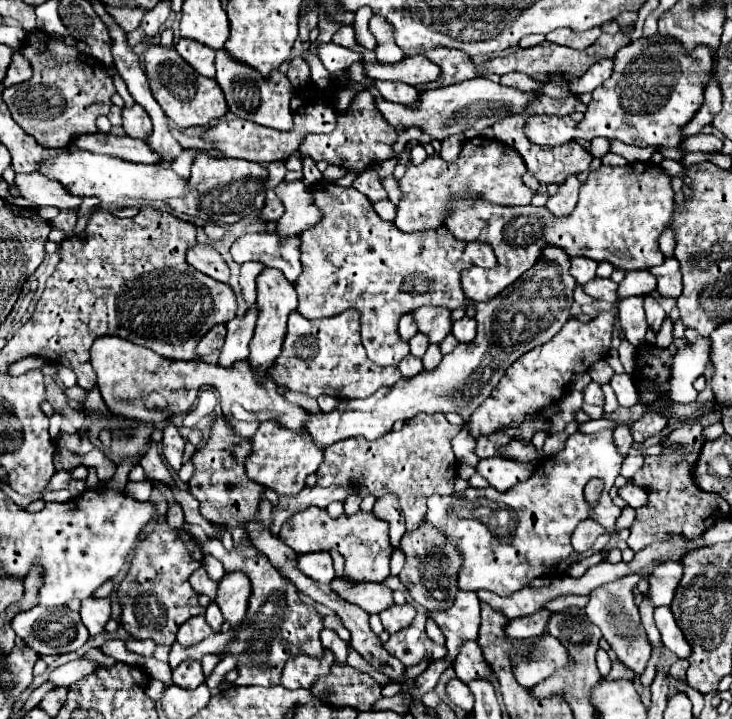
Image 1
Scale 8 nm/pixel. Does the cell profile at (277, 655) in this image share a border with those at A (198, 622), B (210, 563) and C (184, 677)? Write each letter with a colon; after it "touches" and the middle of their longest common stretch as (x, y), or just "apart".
A: touches (193, 644)
B: touches (219, 561)
C: touches (184, 661)

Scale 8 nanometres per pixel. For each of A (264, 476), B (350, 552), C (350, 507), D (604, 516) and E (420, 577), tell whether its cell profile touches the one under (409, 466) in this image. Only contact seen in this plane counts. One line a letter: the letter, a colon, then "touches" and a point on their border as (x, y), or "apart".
A: touches (293, 495)
B: touches (299, 511)
C: touches (355, 491)
D: touches (431, 495)
E: touches (415, 528)

